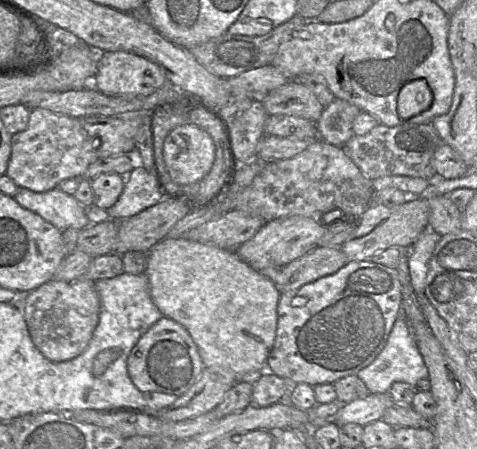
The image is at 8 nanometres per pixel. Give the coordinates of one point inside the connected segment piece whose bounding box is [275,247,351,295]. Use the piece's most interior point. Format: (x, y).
(322, 261)

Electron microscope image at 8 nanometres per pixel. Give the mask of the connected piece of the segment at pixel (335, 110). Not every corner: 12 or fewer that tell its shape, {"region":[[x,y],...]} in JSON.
{"region":[[335,98],[315,123],[318,138],[342,147],[361,109]]}

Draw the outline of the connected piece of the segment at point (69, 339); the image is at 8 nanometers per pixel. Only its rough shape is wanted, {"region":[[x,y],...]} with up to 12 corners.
{"region":[[52,279],[22,313],[47,360],[85,351],[98,324],[95,281]]}

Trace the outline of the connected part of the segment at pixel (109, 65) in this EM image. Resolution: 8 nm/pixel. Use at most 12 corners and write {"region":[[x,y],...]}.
{"region":[[106,51],[90,86],[149,95],[165,83],[150,60]]}

